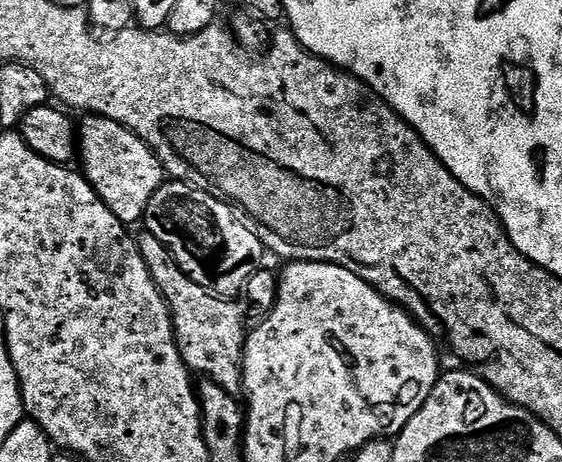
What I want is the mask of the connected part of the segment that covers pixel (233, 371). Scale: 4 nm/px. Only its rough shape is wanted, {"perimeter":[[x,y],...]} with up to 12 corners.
{"perimeter":[[138,238],[193,375],[244,389],[246,310]]}

